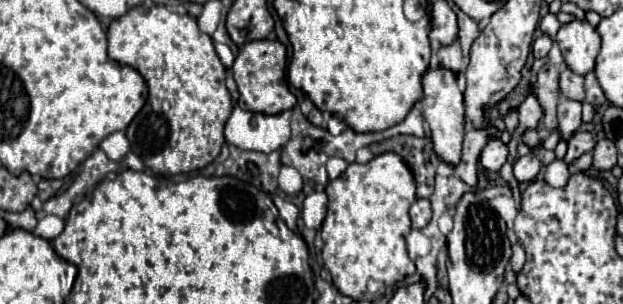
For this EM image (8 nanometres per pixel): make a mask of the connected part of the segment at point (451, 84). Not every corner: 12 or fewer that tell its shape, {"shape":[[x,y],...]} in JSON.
{"shape":[[443,67],[423,75],[433,151],[459,165],[463,95]]}

